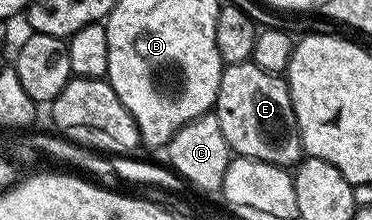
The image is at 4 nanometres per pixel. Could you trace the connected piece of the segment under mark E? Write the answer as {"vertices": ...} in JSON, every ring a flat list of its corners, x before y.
{"vertices":[[250,60,225,65,224,73,220,75,214,112,233,155,285,168,295,167,305,157,288,83,281,75,266,72]]}

